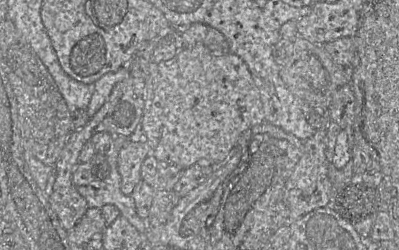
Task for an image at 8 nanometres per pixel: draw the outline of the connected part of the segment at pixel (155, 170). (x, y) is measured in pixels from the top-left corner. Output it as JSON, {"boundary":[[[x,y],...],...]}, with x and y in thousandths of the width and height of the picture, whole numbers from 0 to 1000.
{"boundary":[[[371,612],[351,668],[351,712],[378,736],[386,756],[434,756],[441,748],[459,668],[416,648]]]}

